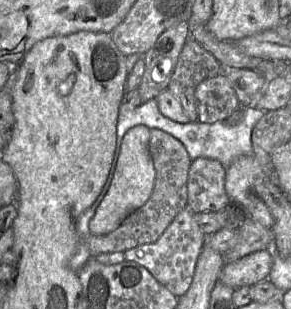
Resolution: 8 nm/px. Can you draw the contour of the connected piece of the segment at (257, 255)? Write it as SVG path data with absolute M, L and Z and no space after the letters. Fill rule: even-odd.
M260 250L239 260L227 262L220 273L219 280L237 289L253 286L265 281L271 272L273 255L270 250Z

